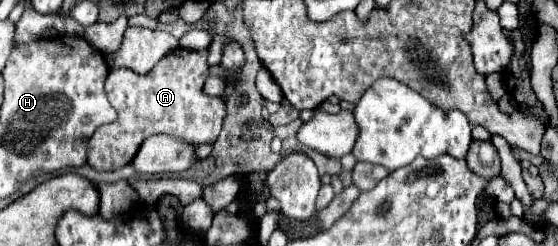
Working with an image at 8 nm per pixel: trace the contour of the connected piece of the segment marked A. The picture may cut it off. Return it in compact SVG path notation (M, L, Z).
M175 49L147 75L137 75L131 69L111 69L107 77L107 97L119 117L111 125L103 125L95 131L89 141L87 163L97 171L117 171L131 163L141 143L151 135L171 135L195 145L215 143L223 125L225 103L221 97L203 93L209 69L207 55L209 51Z

